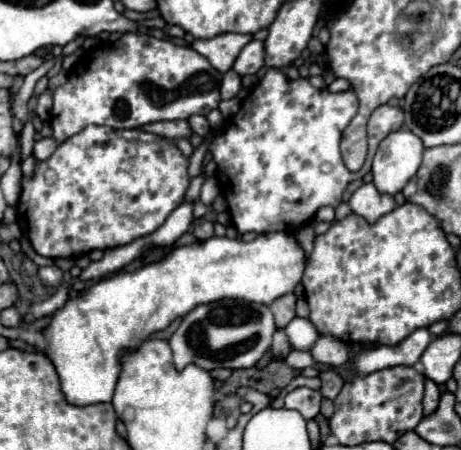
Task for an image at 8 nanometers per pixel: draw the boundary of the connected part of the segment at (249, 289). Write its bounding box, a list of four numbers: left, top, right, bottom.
[45,232,305,406]

